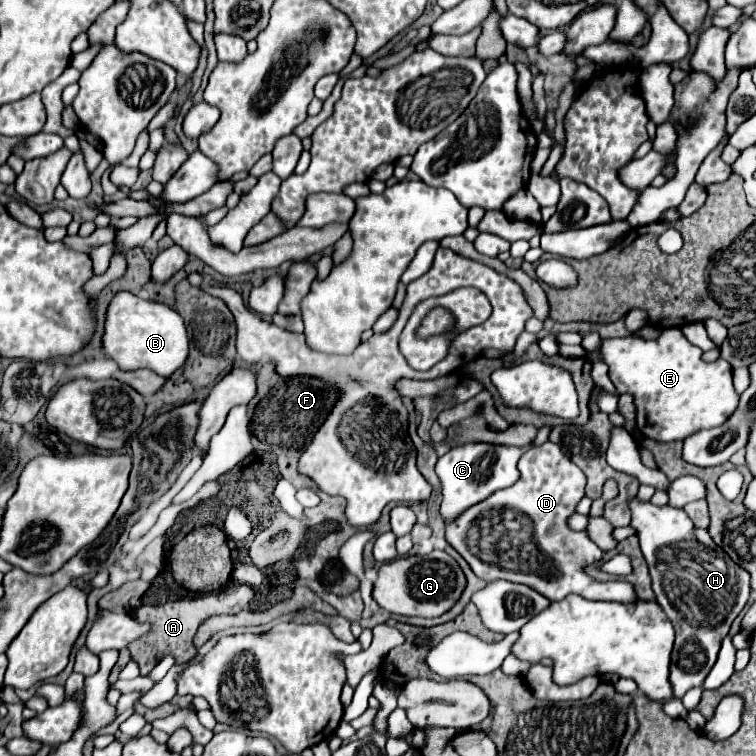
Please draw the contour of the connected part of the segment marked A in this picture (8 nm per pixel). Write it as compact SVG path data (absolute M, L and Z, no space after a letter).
M232 584L220 592L214 592L210 596L202 596L202 598L184 598L184 600L176 600L176 602L166 602L160 606L142 606L136 612L129 612L136 618L146 618L152 624L152 634L130 644L128 650L132 654L132 658L138 662L140 666L140 674L146 674L152 670L152 666L156 666L160 656L174 656L176 662L188 662L190 658L194 658L198 654L198 648L194 646L194 634L198 630L198 626L208 620L210 616L216 614L238 614L240 610L244 610L250 600L254 598L254 590L246 584Z

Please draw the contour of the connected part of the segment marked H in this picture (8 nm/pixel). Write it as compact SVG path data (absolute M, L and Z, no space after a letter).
M638 498L630 502L630 508L632 508L632 526L638 530L640 548L652 574L656 602L662 606L662 610L666 612L666 616L676 628L676 642L674 642L672 664L670 664L670 684L674 686L674 698L680 700L690 688L702 686L704 678L712 670L722 640L730 632L734 618L748 602L750 576L720 546L716 546L708 530L694 528L692 520L684 510L674 510L668 506L660 508L650 502L638 502Z

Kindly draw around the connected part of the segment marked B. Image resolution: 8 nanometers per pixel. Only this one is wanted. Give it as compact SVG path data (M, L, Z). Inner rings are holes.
M118 292L106 316L106 332L102 338L104 352L112 358L122 370L140 370L148 368L164 378L182 368L188 354L188 332L182 322L182 316L176 314L170 306L154 300L142 300L130 292Z

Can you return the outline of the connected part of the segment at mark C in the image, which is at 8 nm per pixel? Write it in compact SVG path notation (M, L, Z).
M466 442L460 446L450 448L442 458L436 462L436 474L440 476L442 484L442 506L440 512L444 520L454 520L458 514L462 514L472 504L488 498L492 492L500 488L512 486L520 478L518 460L526 452L526 446L498 446L498 444L486 444L486 442Z

